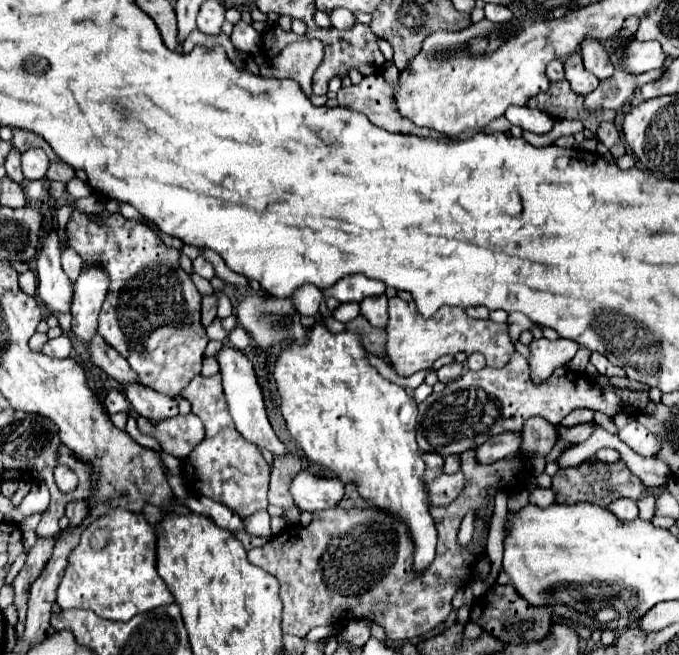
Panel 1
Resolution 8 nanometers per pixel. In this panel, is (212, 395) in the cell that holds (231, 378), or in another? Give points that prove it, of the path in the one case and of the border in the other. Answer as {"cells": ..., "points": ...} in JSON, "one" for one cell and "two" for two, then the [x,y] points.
{"cells":"two","points":[[219,374],[228,411],[234,420],[236,429],[248,441],[251,441],[259,448]]}

